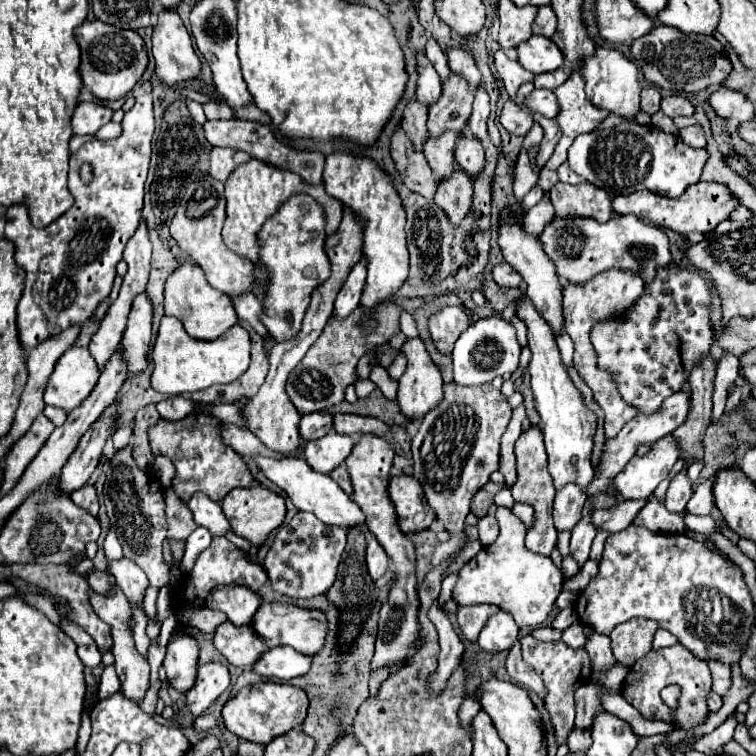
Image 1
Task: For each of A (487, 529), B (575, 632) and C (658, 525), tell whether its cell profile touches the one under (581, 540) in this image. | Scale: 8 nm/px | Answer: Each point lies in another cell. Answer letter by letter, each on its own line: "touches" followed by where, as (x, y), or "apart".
A: apart
B: apart
C: apart

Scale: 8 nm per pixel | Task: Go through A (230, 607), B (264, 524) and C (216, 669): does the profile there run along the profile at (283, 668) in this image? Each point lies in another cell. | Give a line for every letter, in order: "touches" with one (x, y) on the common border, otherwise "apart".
A: apart
B: apart
C: apart

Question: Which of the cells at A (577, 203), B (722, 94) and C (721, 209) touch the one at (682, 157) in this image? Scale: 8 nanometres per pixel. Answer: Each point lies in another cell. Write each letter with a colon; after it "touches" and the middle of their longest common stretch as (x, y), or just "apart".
A: touches (598, 186)
B: apart
C: touches (657, 193)

